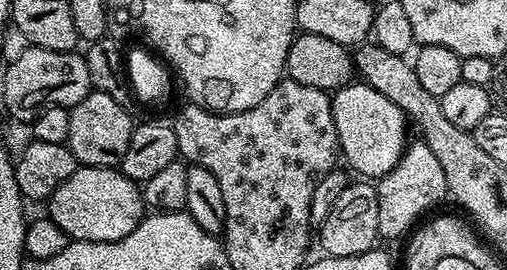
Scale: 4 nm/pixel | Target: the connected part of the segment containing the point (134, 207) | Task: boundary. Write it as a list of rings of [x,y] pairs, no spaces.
[[[75,167],[72,175],[64,182],[60,182],[60,186],[56,186],[56,190],[49,198],[48,207],[50,207],[48,209],[50,220],[56,222],[56,226],[60,226],[60,230],[64,230],[64,234],[68,234],[71,241],[112,242],[119,240],[132,234],[132,230],[136,230],[136,226],[142,221],[144,215],[141,187],[126,177],[117,167]]]

